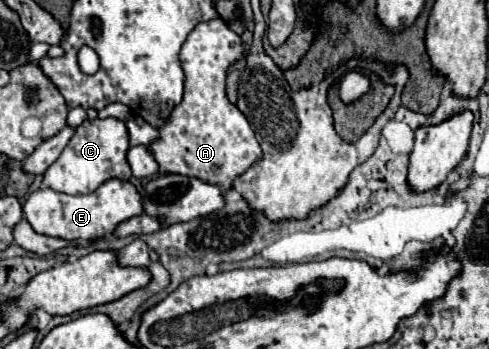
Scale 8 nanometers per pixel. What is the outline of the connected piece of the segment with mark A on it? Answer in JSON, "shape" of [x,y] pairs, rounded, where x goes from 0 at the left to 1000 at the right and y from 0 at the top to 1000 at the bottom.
{"shape":[[[452,49],[411,60],[395,77],[366,152],[378,209],[374,289],[358,301],[346,341],[325,370],[325,404],[305,415],[329,496],[407,507],[444,524],[456,553],[464,553],[476,513],[501,496],[534,450],[534,421],[509,347],[460,272],[460,209],[493,158],[497,135],[489,100],[472,89]]]}

